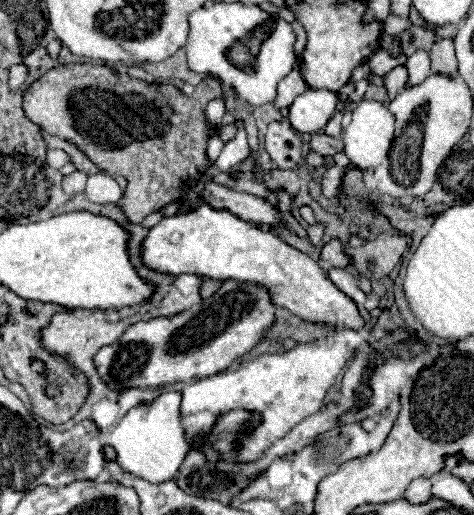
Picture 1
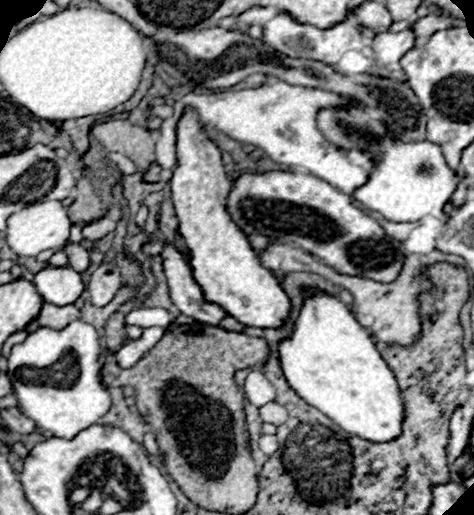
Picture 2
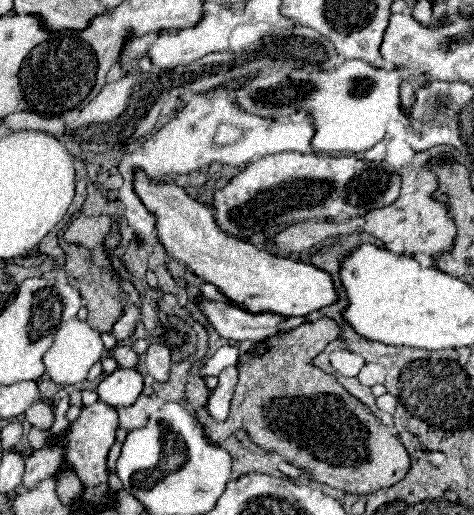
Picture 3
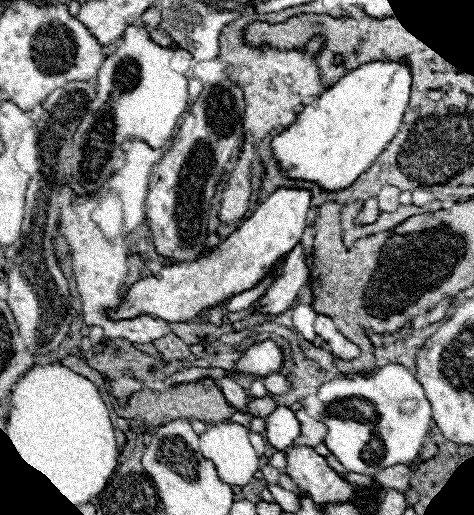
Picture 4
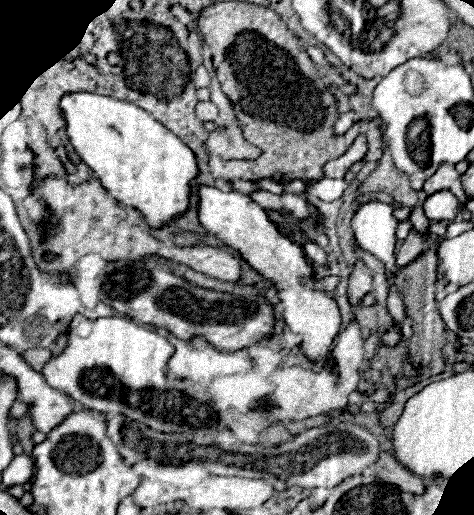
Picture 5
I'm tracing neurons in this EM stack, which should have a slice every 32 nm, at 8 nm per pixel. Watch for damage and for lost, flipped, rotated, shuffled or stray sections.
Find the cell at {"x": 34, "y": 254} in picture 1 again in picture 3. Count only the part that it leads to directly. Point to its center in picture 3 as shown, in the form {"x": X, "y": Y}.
{"x": 391, "y": 299}

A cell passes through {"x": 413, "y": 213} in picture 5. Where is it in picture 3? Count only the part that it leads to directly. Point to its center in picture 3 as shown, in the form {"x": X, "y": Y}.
{"x": 126, "y": 357}

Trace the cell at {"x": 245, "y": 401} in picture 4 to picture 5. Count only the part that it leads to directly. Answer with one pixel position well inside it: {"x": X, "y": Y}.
{"x": 413, "y": 245}

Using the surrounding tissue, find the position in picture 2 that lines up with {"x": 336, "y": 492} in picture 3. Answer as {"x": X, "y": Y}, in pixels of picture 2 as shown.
{"x": 179, "y": 492}

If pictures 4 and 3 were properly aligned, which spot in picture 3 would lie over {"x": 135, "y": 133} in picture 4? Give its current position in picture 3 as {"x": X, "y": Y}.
{"x": 313, "y": 120}

